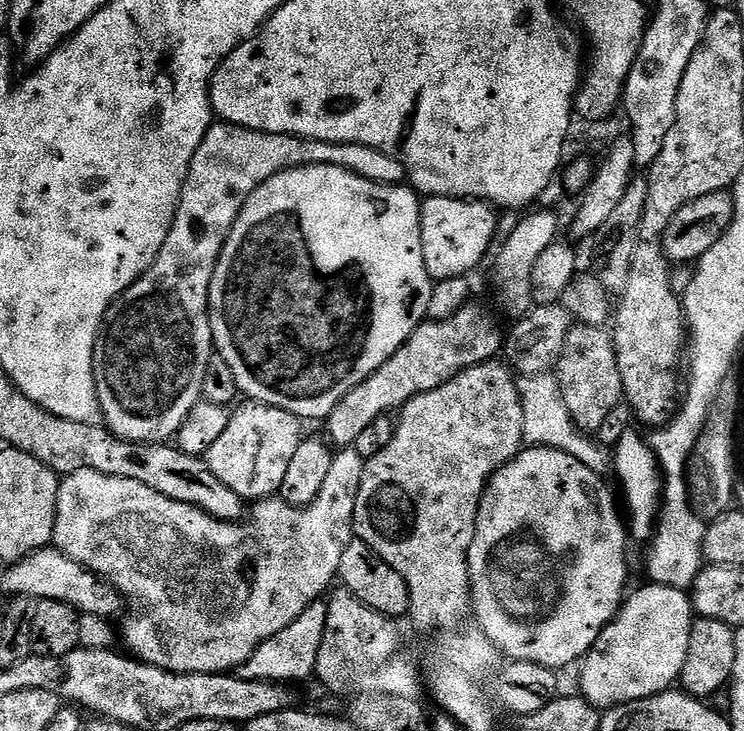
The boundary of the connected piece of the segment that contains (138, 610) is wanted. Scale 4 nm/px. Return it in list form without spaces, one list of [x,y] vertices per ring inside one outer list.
[[[341,447],[333,455],[330,474],[327,475],[322,490],[318,490],[318,496],[314,498],[314,502],[310,502],[304,508],[296,508],[279,498],[257,500],[251,505],[250,515],[239,522],[219,520],[186,502],[174,502],[174,498],[166,498],[166,494],[158,494],[158,490],[150,490],[150,486],[142,482],[134,482],[130,478],[114,478],[110,474],[98,474],[98,470],[78,470],[78,474],[70,474],[60,481],[52,544],[70,558],[74,558],[74,562],[78,562],[83,568],[88,568],[96,576],[108,581],[119,590],[121,597],[127,603],[129,600],[133,604],[132,613],[128,617],[127,615],[123,617],[123,620],[125,619],[125,646],[123,647],[135,659],[142,661],[143,664],[158,666],[167,672],[227,672],[232,674],[247,662],[262,643],[266,642],[266,638],[274,638],[278,630],[286,630],[286,626],[290,626],[290,622],[294,622],[294,618],[298,618],[302,610],[317,603],[333,587],[340,570],[342,554],[346,554],[346,546],[354,539],[352,530],[354,502],[358,498],[358,486],[362,482],[365,463],[356,447]]]

